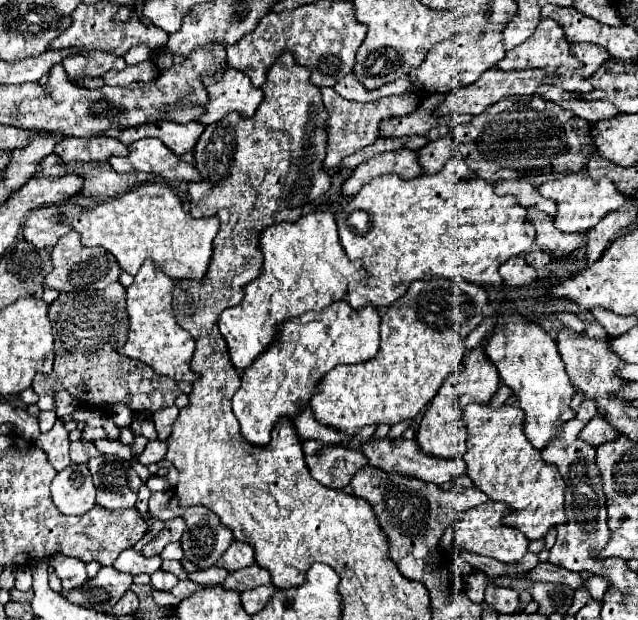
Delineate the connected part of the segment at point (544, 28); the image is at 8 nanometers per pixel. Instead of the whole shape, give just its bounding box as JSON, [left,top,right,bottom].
[496,19,582,75]

